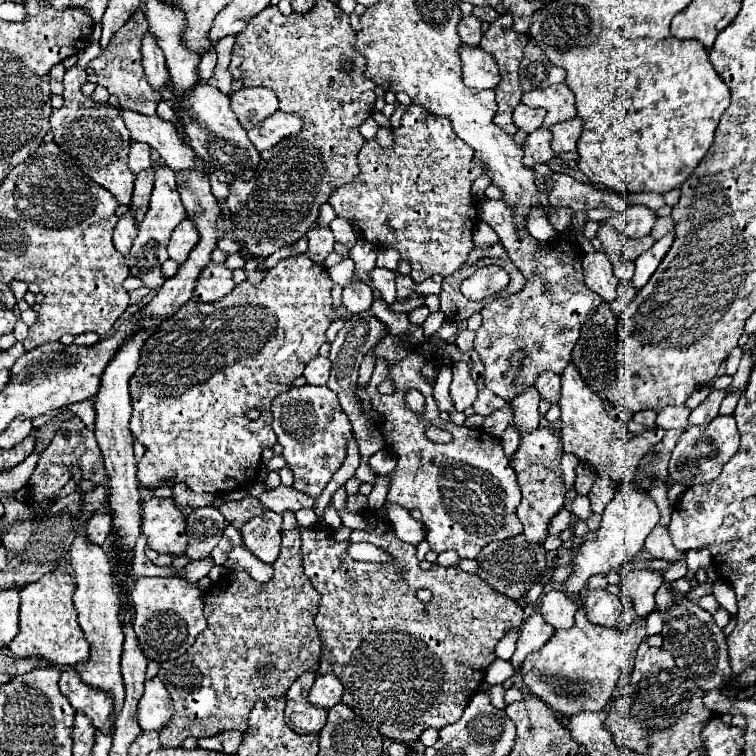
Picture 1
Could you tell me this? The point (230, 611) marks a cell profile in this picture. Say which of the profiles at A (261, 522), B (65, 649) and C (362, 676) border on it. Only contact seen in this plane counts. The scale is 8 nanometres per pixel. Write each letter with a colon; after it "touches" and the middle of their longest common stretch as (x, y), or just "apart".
A: touches (279, 549)
B: apart
C: touches (318, 593)

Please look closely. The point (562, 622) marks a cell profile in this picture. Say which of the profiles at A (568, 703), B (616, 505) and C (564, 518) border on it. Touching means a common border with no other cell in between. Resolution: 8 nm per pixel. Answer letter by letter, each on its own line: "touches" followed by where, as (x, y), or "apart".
A: touches (574, 620)
B: touches (570, 594)
C: apart

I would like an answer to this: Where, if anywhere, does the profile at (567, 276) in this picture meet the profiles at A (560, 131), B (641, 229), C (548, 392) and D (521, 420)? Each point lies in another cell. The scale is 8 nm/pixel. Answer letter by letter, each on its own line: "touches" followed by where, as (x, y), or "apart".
A: apart
B: apart
C: touches (545, 371)
D: touches (520, 393)

